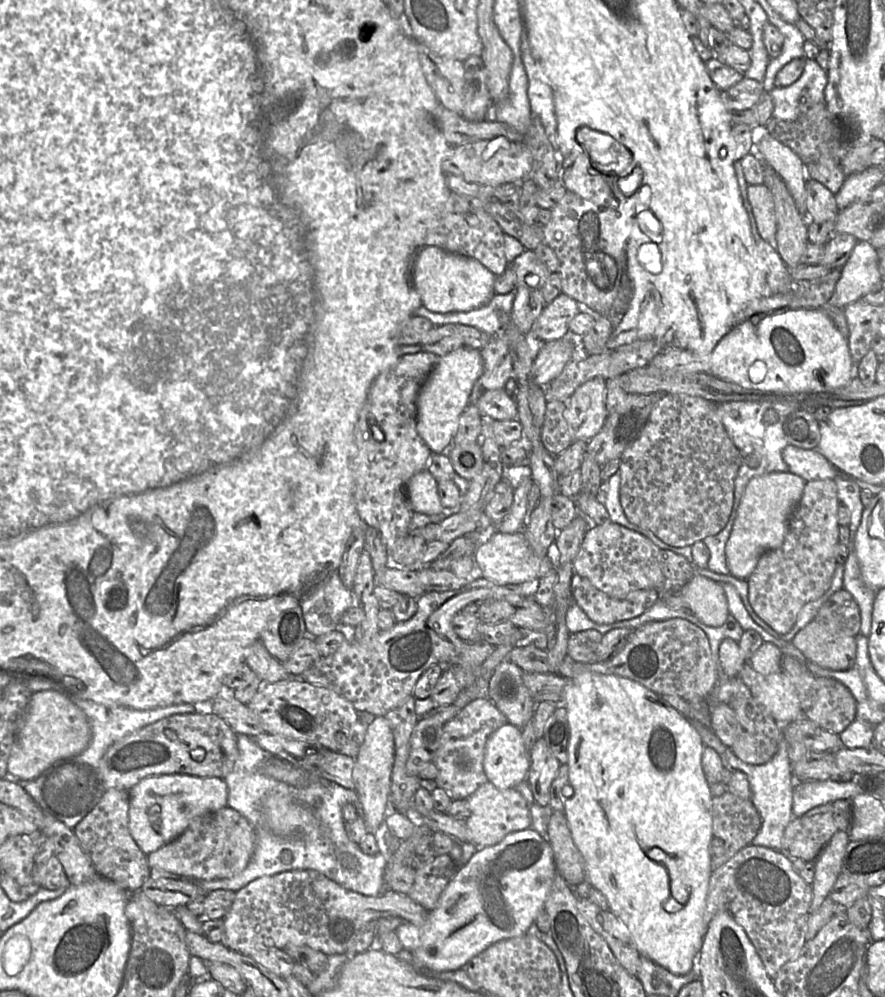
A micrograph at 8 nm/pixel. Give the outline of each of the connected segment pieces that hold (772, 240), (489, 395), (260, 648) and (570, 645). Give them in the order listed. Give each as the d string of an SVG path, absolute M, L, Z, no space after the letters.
M765 184L748 185L747 196L760 237L771 245L776 243L777 219L770 189Z
M506 388L484 392L477 407L482 417L489 421L509 421L518 416L515 399Z
M260 640L247 648L244 662L263 683L276 683L290 677L282 663L266 650Z
M596 630L570 634L567 643L567 658L576 663L599 662L599 648L603 635Z

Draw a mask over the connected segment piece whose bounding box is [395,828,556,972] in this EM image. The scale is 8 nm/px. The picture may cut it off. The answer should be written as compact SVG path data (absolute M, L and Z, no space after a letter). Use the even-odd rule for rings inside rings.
M532 828L509 833L499 843L478 849L470 860L459 866L440 896L435 909L429 911L426 922L416 926L410 922L397 927L395 933L404 949L411 951L421 971L454 971L492 944L525 934L539 912L556 873L549 842Z

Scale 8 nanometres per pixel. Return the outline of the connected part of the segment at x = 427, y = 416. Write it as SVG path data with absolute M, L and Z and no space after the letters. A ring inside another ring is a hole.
M462 348L440 358L440 361L422 385L417 397L417 423L419 436L432 454L442 454L452 447L459 421L468 407L476 381L484 371L480 349Z

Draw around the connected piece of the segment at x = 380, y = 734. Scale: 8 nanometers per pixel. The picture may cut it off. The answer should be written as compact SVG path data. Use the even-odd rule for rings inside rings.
M375 716L366 728L352 770L354 790L364 812L363 820L367 833L375 834L385 819L385 809L391 789L394 753L394 737L387 719L385 716Z

